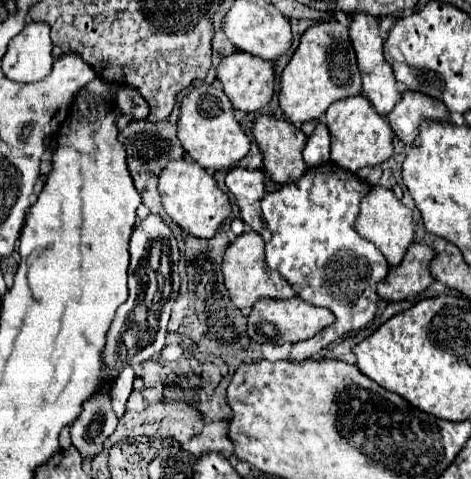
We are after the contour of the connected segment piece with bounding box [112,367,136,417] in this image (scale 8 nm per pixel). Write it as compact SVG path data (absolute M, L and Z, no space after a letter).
M126 367L122 377L118 377L118 381L114 381L114 409L118 413L118 417L124 417L126 413L126 401L132 393L132 385L134 385L134 379L136 379L136 373L132 367Z

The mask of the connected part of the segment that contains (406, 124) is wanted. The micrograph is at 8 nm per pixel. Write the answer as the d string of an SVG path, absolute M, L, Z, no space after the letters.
M402 91L402 97L396 103L394 111L388 113L388 121L392 121L392 131L402 143L408 145L412 145L418 137L422 117L434 121L448 121L450 113L446 105L442 105L442 101L436 101L418 91Z

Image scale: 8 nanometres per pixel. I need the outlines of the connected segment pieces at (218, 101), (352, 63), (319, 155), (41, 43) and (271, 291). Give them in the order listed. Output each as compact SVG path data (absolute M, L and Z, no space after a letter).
M214 85L196 87L188 97L184 97L178 119L178 139L196 163L212 171L236 167L236 163L250 151L250 139L236 121L230 99L222 89L216 89Z
M324 21L310 27L302 35L302 41L294 57L290 59L290 63L282 73L280 107L284 115L294 125L322 119L332 103L360 93L362 93L362 81L354 47L348 37L348 27L340 25L338 21Z
M318 123L314 133L308 137L306 147L302 151L308 167L318 167L330 161L330 131L326 123Z
M30 23L10 41L2 61L2 71L10 81L36 83L52 71L52 63L50 27Z
M246 229L236 241L230 243L230 247L224 253L222 273L224 273L224 283L230 293L230 299L238 309L250 309L260 299L292 299L296 295L292 285L266 265L264 241L252 229Z

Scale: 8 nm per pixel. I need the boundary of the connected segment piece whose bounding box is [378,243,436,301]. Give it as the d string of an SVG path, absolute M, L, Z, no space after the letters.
M410 245L404 261L390 269L378 285L378 295L390 301L402 301L410 295L420 295L434 281L428 265L434 259L434 249L428 245Z

